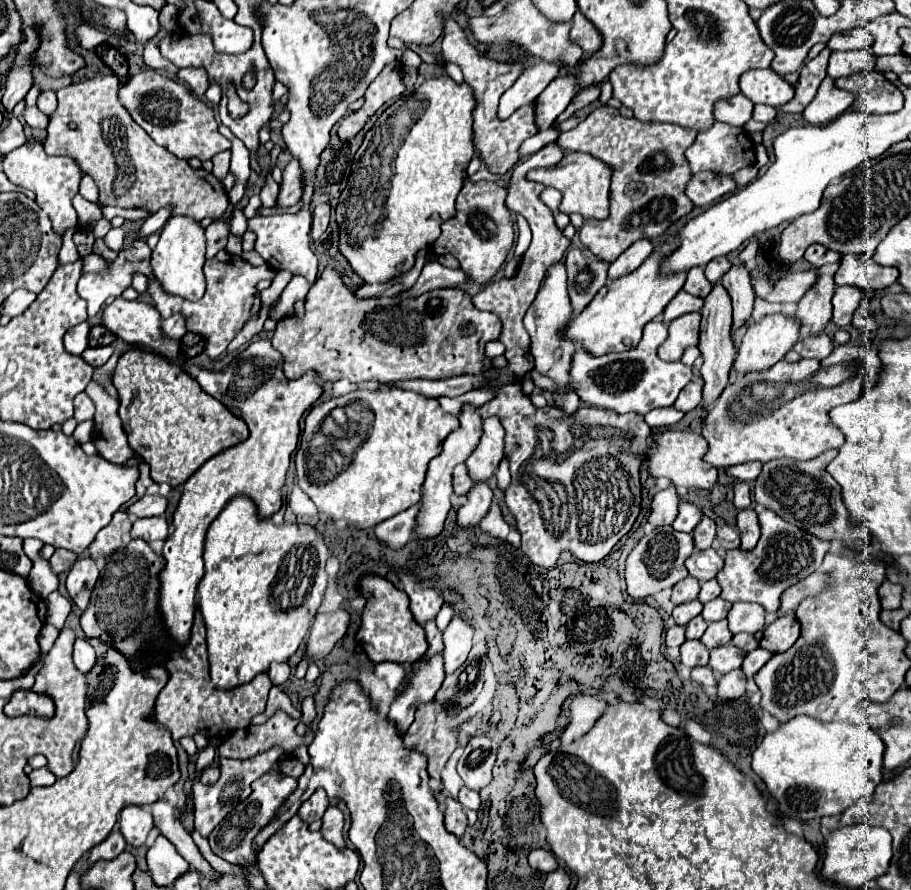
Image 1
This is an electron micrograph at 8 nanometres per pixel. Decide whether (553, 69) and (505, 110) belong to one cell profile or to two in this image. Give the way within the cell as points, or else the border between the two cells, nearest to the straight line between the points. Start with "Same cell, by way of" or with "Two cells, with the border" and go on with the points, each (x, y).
Same cell, by way of (529, 84)

